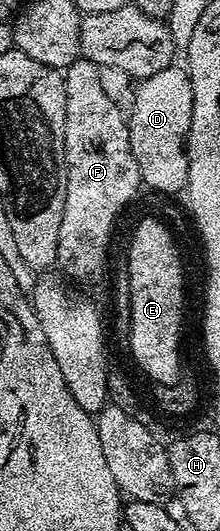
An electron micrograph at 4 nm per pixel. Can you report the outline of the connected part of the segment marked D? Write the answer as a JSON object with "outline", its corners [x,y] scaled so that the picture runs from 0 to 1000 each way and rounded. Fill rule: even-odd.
{"outline":[[[832,122],[741,124],[700,134],[677,147],[632,149],[618,179],[600,185],[600,215],[577,217],[591,279],[609,286],[609,301],[627,309],[641,345],[659,352],[714,358],[727,365],[800,365],[855,348],[855,241],[873,217],[873,154],[855,147],[850,130]]]}

